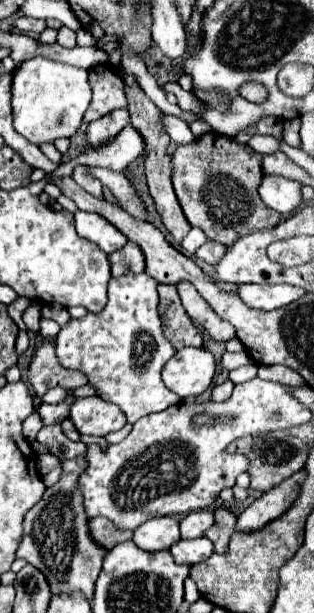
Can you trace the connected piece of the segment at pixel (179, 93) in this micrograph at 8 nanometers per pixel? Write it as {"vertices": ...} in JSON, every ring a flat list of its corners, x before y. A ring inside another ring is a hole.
{"vertices":[[178,82,166,83,162,90,166,93,171,92,177,96,179,107,185,111,192,111,197,114,204,112,205,104,200,101,193,92,187,92,181,89]]}

